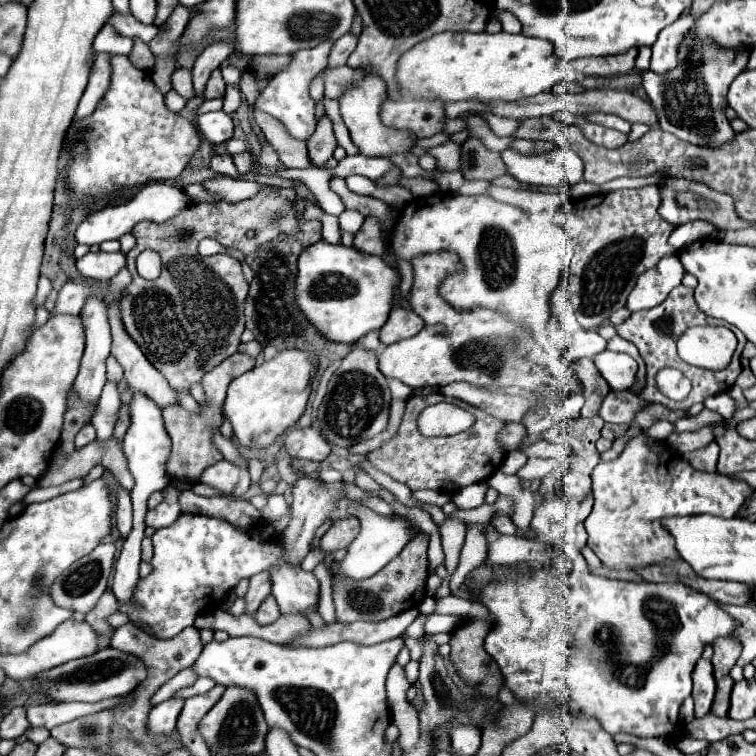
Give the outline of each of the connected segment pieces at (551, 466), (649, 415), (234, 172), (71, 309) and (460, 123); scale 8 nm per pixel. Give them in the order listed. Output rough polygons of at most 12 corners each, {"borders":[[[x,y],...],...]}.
{"borders":[[[527,459],[519,479],[543,479],[557,469],[555,459]],[[653,403],[635,415],[633,425],[647,429],[657,421],[677,421],[681,411]],[[213,155],[211,169],[234,179],[240,176],[231,155]],[[67,281],[55,313],[79,315],[91,285]],[[465,117],[445,119],[443,133],[455,135],[465,129]]]}

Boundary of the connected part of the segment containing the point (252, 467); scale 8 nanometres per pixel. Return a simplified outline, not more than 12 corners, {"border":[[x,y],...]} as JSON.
{"border":[[259,459],[249,460],[251,485],[259,485],[266,464]]}

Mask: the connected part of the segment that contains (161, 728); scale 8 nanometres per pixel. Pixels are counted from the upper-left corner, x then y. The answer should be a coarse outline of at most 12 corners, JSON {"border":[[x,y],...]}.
{"border":[[169,699],[149,713],[151,733],[173,731],[183,699]]}

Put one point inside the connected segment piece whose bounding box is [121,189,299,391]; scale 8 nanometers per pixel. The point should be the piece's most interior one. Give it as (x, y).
(188, 320)

